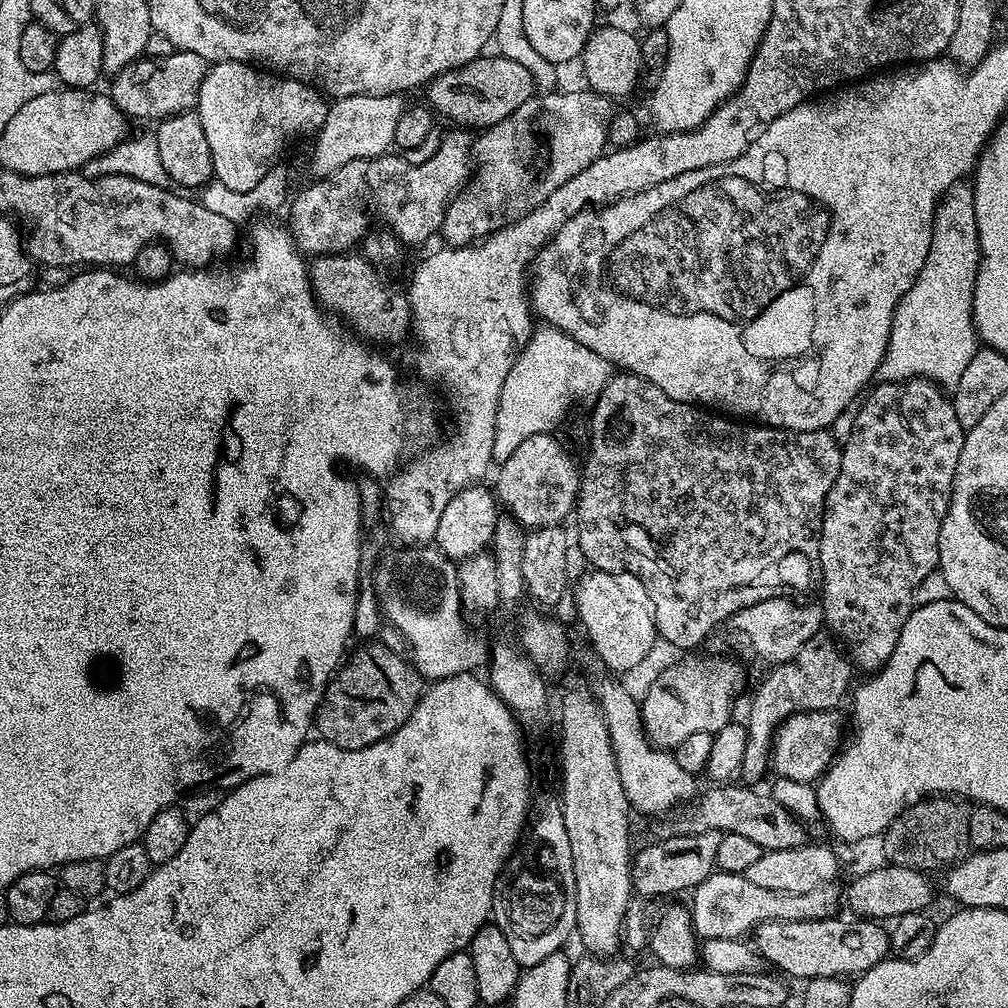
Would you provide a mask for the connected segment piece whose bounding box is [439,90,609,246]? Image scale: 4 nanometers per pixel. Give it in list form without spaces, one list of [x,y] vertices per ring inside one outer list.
[[[548,90],[543,94],[534,94],[514,114],[502,118],[502,122],[483,129],[474,140],[475,168],[464,187],[448,202],[444,221],[440,223],[439,235],[445,236],[452,246],[474,244],[485,236],[494,234],[499,228],[513,224],[532,208],[537,208],[562,182],[570,182],[574,174],[582,174],[590,162],[604,155],[608,141],[609,125],[604,122],[605,97],[591,90],[584,92],[556,92]]]

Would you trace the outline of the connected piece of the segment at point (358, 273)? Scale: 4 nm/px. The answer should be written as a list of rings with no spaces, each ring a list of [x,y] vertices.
[[[355,251],[335,252],[332,256],[318,256],[311,261],[308,276],[312,279],[312,292],[321,309],[335,314],[355,335],[365,342],[380,346],[383,340],[400,340],[409,331],[412,323],[412,311],[408,308],[408,293],[396,288],[388,288],[380,277],[381,269],[376,267],[363,254]]]

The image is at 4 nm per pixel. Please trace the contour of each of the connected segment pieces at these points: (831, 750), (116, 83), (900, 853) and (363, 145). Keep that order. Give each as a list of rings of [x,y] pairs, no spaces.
[[[836,710],[826,712],[796,712],[786,718],[772,737],[770,768],[781,780],[794,780],[815,785],[825,772],[833,767],[832,759],[837,759],[842,748],[844,720]]]
[[[173,50],[166,58],[144,56],[133,64],[127,64],[121,72],[111,77],[110,95],[118,110],[122,110],[133,121],[159,122],[166,116],[191,112],[197,107],[199,87],[202,86],[209,67],[209,61],[198,54],[179,50]]]
[[[934,796],[918,801],[902,814],[898,814],[898,818],[894,818],[888,831],[883,833],[882,841],[884,840],[884,852],[888,855],[887,863],[897,864],[900,868],[929,870],[928,868],[943,869],[945,866],[951,866],[963,860],[970,852],[971,813],[972,808],[960,798]]]
[[[358,94],[333,99],[328,105],[326,120],[314,140],[316,157],[312,160],[311,175],[316,178],[328,176],[334,170],[338,170],[338,166],[346,166],[346,162],[369,160],[385,155],[394,145],[394,129],[406,107],[404,99],[400,94]]]

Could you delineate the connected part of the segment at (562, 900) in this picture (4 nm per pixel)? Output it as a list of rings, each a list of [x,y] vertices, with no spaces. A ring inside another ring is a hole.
[[[552,798],[540,808],[540,813],[531,817],[526,828],[527,835],[504,864],[499,878],[496,879],[496,889],[492,895],[491,919],[506,934],[506,942],[510,946],[514,958],[521,969],[535,969],[537,966],[551,961],[555,952],[565,947],[568,939],[573,939],[576,932],[576,915],[578,914],[578,894],[574,882],[574,853],[570,850],[570,838],[566,834],[564,809],[560,807],[559,799]]]

